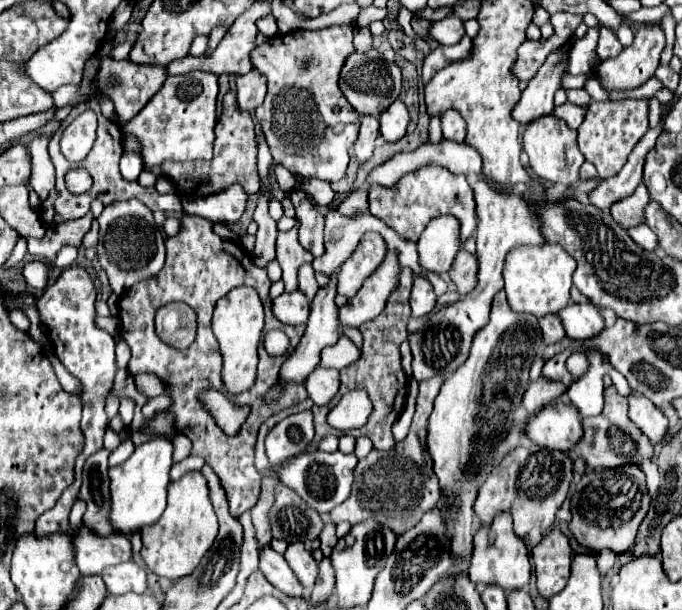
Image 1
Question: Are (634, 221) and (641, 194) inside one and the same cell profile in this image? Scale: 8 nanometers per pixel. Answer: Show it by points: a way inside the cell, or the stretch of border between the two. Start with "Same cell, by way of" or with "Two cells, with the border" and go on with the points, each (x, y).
Same cell, by way of (636, 208)

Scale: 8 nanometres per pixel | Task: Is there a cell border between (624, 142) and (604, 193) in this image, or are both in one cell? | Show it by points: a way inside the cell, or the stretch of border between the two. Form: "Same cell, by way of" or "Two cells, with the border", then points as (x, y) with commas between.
Two cells, with the border (599, 178), (604, 180), (605, 178), (617, 175), (622, 170), (622, 167), (624, 167), (636, 143), (644, 137), (648, 129), (651, 129)

